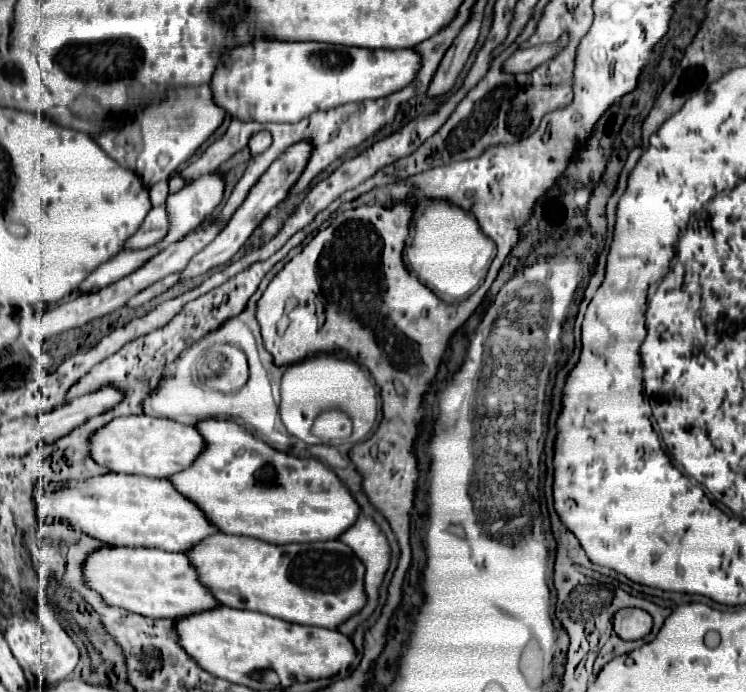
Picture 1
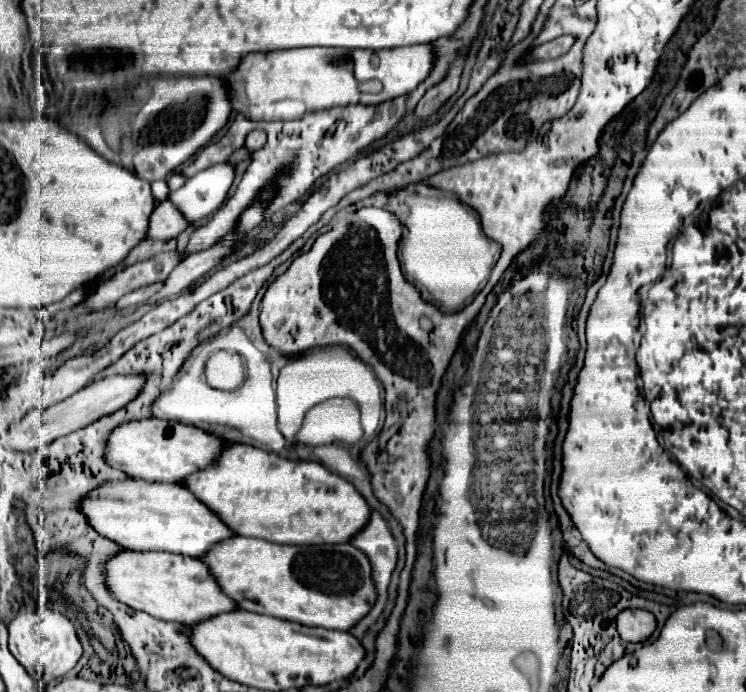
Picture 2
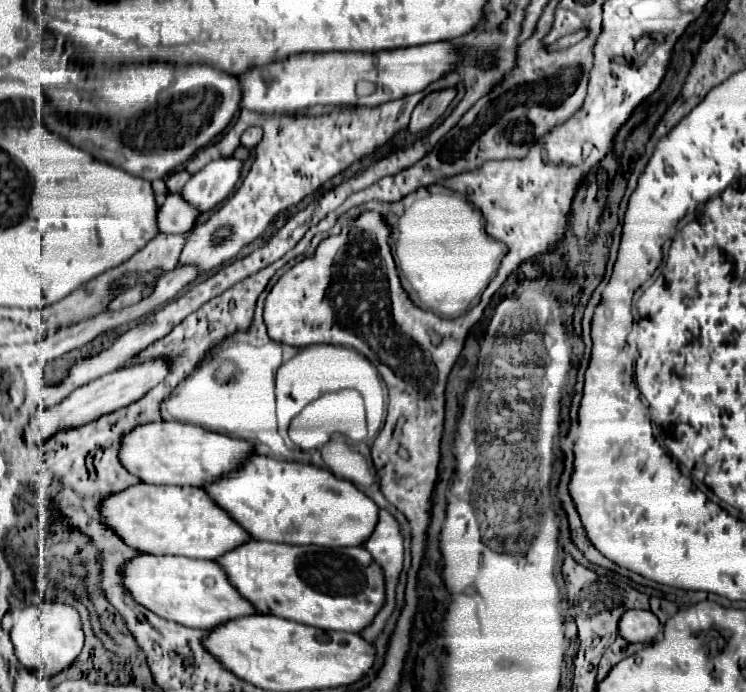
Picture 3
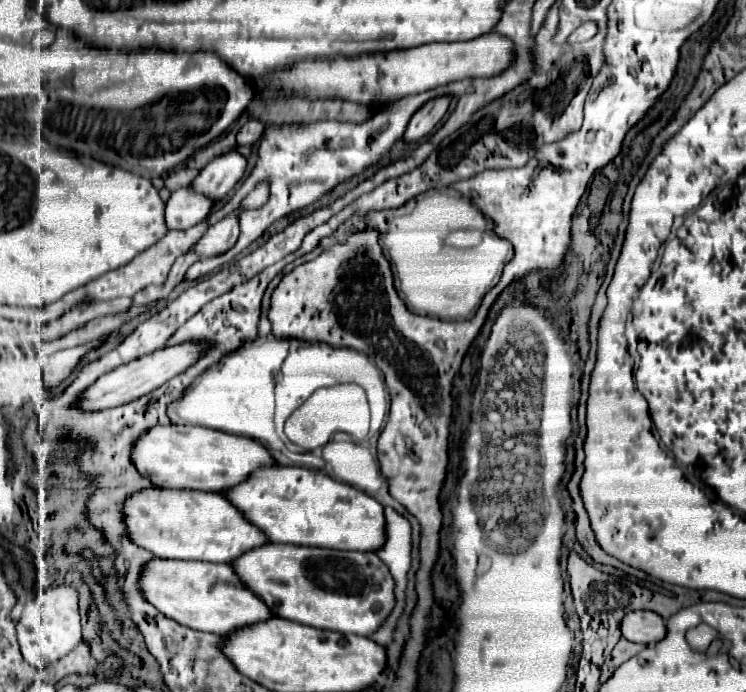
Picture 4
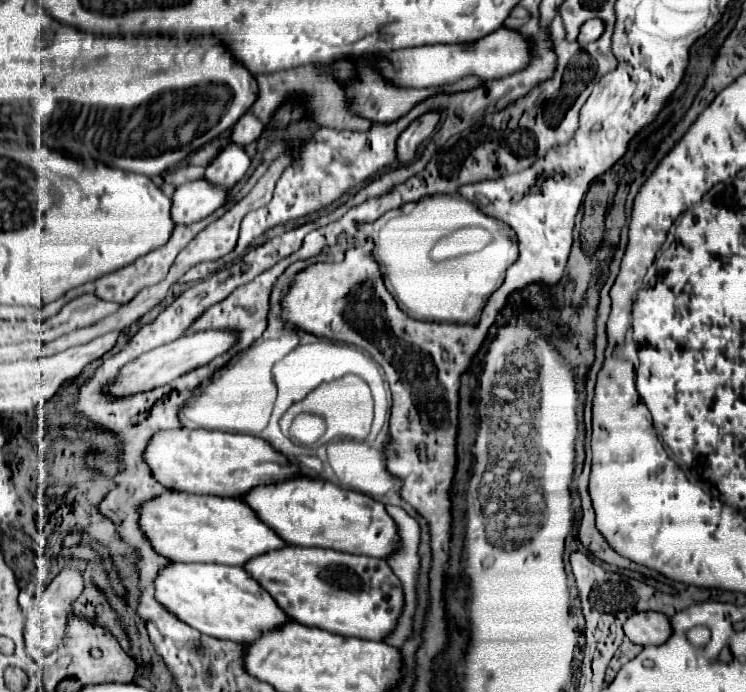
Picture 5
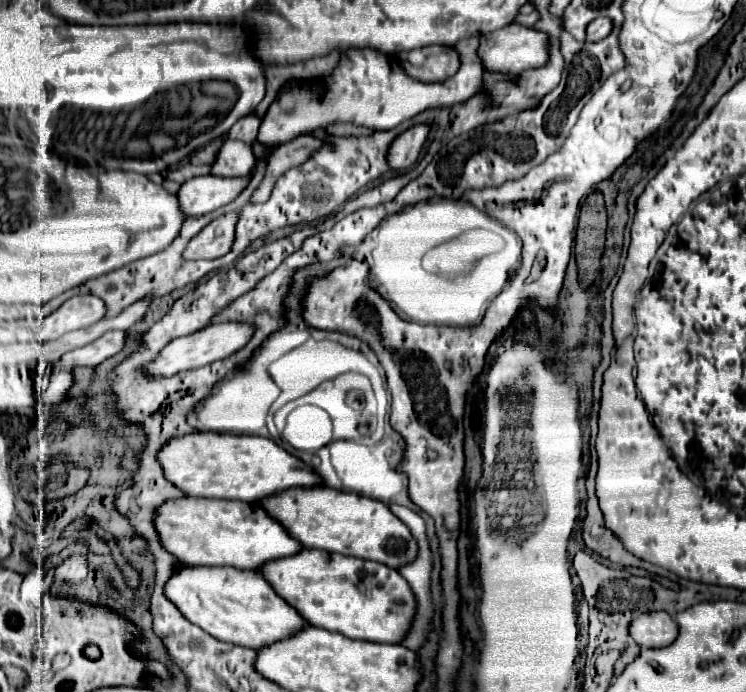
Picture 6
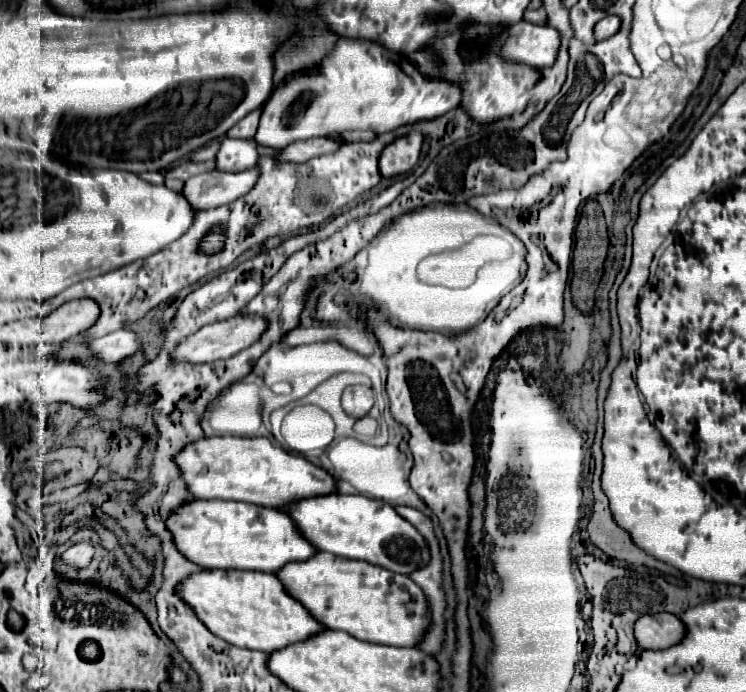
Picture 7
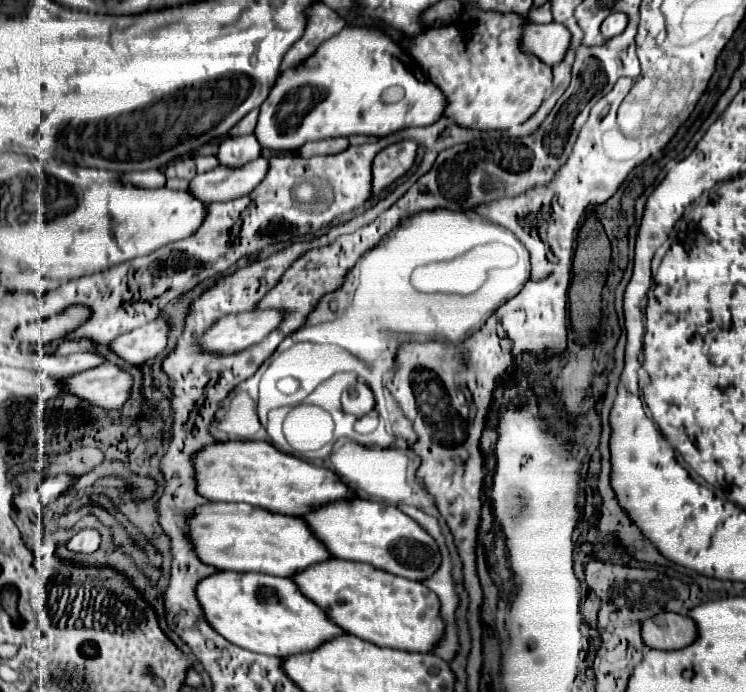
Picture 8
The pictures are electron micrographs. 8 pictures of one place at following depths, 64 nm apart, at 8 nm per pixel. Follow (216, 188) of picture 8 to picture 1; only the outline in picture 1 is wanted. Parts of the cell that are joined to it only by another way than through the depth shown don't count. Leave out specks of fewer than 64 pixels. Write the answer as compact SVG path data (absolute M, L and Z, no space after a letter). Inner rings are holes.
M156 206L148 212L140 230L126 242L126 250L140 250L152 244L158 244L168 234L168 210Z

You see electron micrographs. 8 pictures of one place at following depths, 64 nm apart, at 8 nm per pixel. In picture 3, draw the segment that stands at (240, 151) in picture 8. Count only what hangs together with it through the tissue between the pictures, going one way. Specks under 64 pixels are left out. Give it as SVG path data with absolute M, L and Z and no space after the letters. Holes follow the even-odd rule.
M220 158L196 172L180 194L184 200L198 206L200 212L208 212L234 190L240 178L240 170L242 162L238 158Z

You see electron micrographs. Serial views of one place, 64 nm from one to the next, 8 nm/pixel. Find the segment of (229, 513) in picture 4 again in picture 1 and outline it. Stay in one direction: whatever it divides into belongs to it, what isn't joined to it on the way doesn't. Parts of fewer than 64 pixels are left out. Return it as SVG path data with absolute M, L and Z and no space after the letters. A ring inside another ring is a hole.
M108 474L86 482L70 482L62 492L46 492L42 480L36 490L38 518L62 518L78 526L82 532L116 546L160 548L166 552L188 552L208 536L218 534L216 524L192 502L188 502L168 480Z

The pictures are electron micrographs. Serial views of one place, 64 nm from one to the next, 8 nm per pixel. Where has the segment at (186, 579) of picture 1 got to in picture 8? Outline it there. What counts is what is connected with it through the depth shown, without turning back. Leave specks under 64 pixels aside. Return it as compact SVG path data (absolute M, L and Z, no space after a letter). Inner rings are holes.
M216 572L198 584L198 600L208 622L226 640L250 652L276 658L294 656L296 652L312 652L312 648L318 648L324 640L332 640L332 636L344 632L324 610L320 610L318 604L308 600L290 578L256 572Z

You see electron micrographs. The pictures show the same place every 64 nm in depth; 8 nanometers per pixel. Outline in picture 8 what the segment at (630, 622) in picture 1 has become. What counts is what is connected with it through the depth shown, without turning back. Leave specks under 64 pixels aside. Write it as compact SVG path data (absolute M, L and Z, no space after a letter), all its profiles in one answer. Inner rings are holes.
M660 612L644 620L642 638L648 646L658 650L678 650L686 648L696 640L696 622L690 616Z

